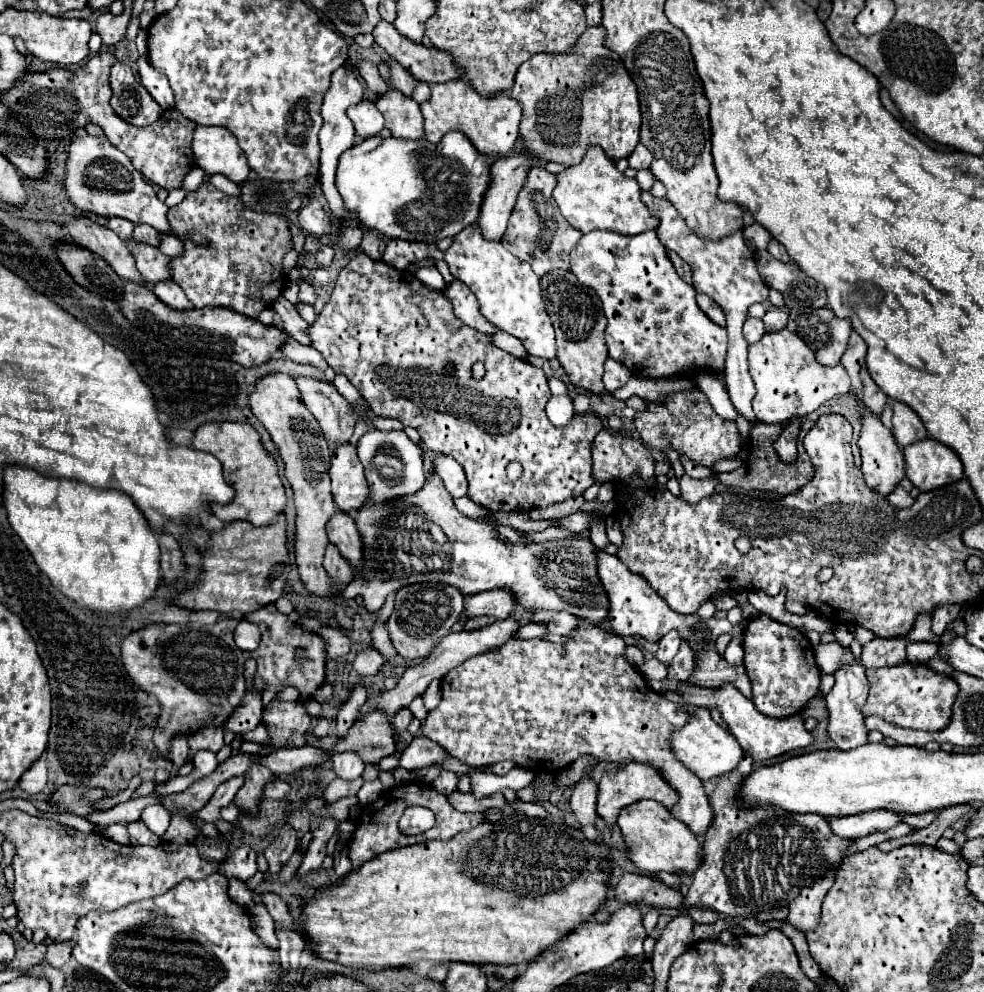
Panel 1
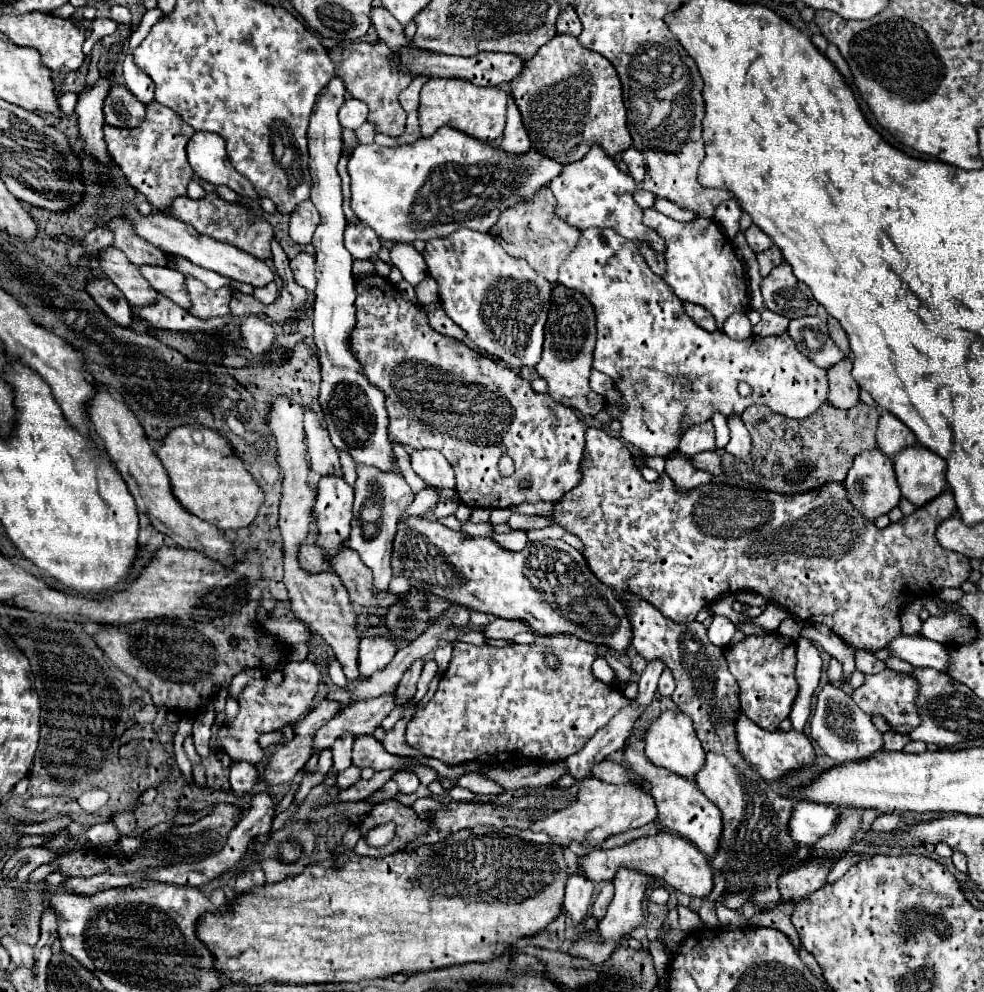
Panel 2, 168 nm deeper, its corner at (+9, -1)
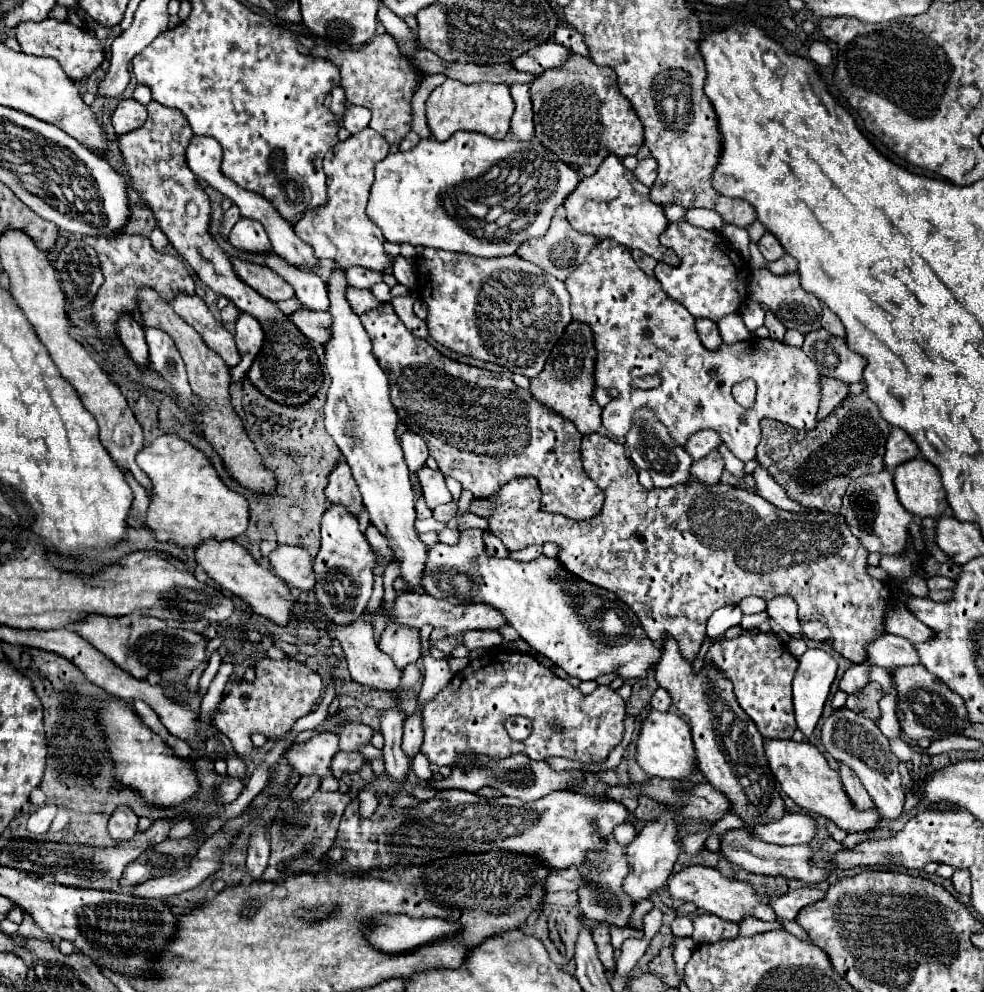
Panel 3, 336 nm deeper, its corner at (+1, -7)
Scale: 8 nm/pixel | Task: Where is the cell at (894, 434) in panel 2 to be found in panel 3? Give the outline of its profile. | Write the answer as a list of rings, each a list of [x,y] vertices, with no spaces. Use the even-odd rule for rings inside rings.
[[[891,428],[891,434],[889,434],[885,450],[887,450],[885,452],[885,466],[887,468],[895,468],[895,466],[919,456],[917,444],[901,428]]]

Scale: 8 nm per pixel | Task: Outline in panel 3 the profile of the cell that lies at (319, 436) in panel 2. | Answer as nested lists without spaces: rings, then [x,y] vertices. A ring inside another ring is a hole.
[[[339,460],[335,464],[335,468],[333,468],[333,472],[329,474],[327,480],[329,480],[329,484],[325,488],[327,500],[333,502],[333,504],[343,504],[345,508],[349,508],[349,512],[359,514],[361,494],[357,492],[357,482],[353,480],[345,460]]]

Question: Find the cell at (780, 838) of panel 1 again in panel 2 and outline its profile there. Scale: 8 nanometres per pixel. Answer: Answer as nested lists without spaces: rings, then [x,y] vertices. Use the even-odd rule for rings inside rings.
[[[623,602],[623,606],[633,626],[633,648],[645,660],[661,660],[665,668],[673,672],[677,688],[671,698],[679,710],[693,720],[695,734],[705,750],[705,766],[697,772],[697,786],[721,810],[725,826],[719,852],[711,862],[713,870],[727,880],[729,890],[757,890],[749,902],[777,902],[777,880],[781,876],[781,866],[777,866],[777,862],[797,846],[789,834],[785,834],[785,822],[789,822],[793,804],[777,792],[771,792],[769,784],[755,768],[741,758],[735,732],[735,722],[741,712],[739,690],[725,666],[723,650],[709,642],[701,622],[669,622],[659,610],[645,606],[645,602],[641,602],[641,606]]]

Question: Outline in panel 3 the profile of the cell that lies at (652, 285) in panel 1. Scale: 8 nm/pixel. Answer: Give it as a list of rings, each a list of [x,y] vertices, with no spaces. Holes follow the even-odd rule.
[[[601,240],[597,246],[589,252],[585,262],[569,274],[565,280],[565,286],[571,294],[571,314],[575,320],[583,320],[591,326],[595,334],[595,348],[597,348],[597,360],[595,360],[595,384],[601,388],[617,388],[619,394],[603,408],[603,426],[609,430],[611,436],[623,438],[631,424],[633,416],[641,408],[653,410],[657,420],[665,424],[673,440],[677,444],[685,446],[689,436],[711,428],[721,434],[721,440],[731,448],[731,452],[743,460],[749,462],[755,458],[755,446],[759,444],[759,420],[761,418],[773,418],[781,420],[787,426],[793,426],[797,430],[809,430],[817,426],[817,408],[821,402],[821,372],[817,370],[815,362],[801,350],[791,348],[785,342],[777,340],[761,340],[751,338],[747,342],[737,344],[723,344],[717,352],[709,352],[697,332],[695,332],[695,318],[675,300],[671,300],[661,284],[647,276],[637,262],[631,256],[631,250],[613,242],[613,240]],[[645,376],[659,376],[661,384],[657,388],[641,390],[633,388],[631,382]],[[747,378],[753,378],[757,382],[757,402],[753,408],[743,408],[735,402],[731,388]]]

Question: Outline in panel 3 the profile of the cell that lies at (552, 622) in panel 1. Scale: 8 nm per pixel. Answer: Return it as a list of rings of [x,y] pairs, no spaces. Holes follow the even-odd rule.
[[[471,630],[471,632],[465,632],[463,634],[463,644],[469,648],[469,650],[475,650],[475,648],[495,648],[503,642],[499,630]]]

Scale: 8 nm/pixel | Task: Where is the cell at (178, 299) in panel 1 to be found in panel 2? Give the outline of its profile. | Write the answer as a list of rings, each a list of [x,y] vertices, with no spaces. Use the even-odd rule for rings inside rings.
[[[161,296],[161,302],[157,302],[157,306],[145,306],[145,308],[137,308],[135,314],[147,322],[147,330],[169,330],[169,332],[211,332],[213,328],[225,326],[225,322],[233,322],[233,316],[225,316],[225,318],[211,318],[211,320],[199,320],[191,314],[187,314],[185,310],[181,310],[179,306],[173,306],[173,302],[169,302],[169,298]]]

